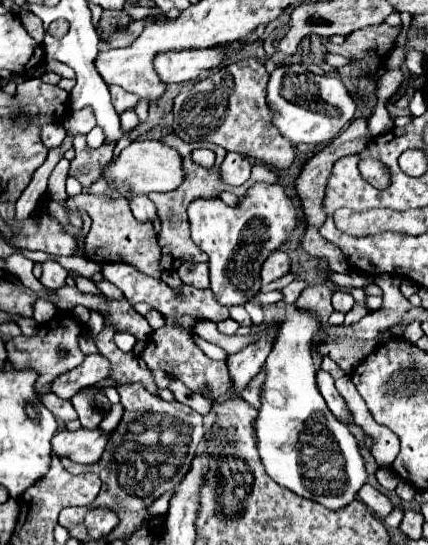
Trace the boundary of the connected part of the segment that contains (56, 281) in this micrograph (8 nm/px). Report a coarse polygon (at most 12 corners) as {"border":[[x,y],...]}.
{"border":[[56,260],[42,266],[40,282],[58,290],[64,286],[66,268]]}

